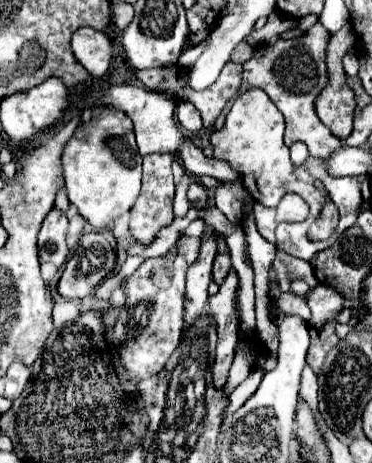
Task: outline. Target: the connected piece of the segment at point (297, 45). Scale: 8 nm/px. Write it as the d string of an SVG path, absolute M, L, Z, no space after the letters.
M316 22L300 38L278 40L274 46L258 46L254 56L244 62L244 80L240 88L240 92L246 92L250 88L264 90L286 120L284 144L292 146L294 142L304 142L310 150L310 156L316 158L326 158L326 154L332 154L334 150L338 150L338 146L342 146L342 142L334 138L330 128L324 126L314 112L314 100L326 86L328 78L324 62L328 40L330 32L320 22Z

